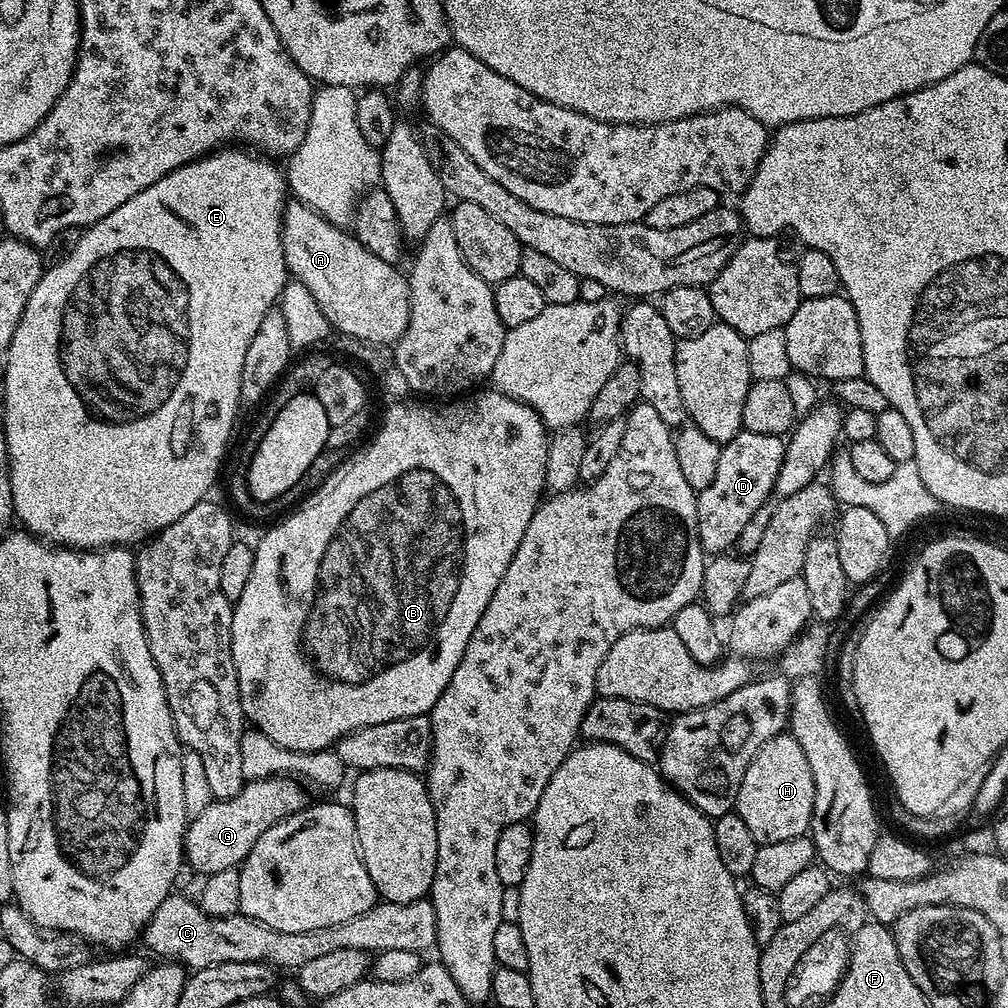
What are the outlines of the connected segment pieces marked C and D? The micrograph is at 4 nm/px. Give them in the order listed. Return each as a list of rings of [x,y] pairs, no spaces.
[[[170,894],[162,902],[162,906],[158,906],[158,910],[154,910],[152,921],[144,927],[142,933],[142,944],[148,948],[153,948],[154,951],[168,962],[179,962],[189,969],[195,970],[206,967],[218,966],[220,963],[262,963],[271,965],[276,970],[281,968],[292,968],[291,970],[299,970],[302,966],[306,966],[306,962],[311,962],[313,958],[323,958],[325,954],[331,954],[334,950],[362,950],[369,954],[377,954],[388,950],[408,950],[419,952],[421,954],[427,953],[427,948],[431,949],[436,943],[436,911],[432,905],[431,899],[425,898],[423,900],[415,900],[414,902],[406,902],[405,904],[389,904],[387,902],[378,902],[370,910],[366,910],[366,914],[358,914],[358,918],[350,918],[350,922],[342,922],[338,926],[322,926],[322,930],[310,930],[309,932],[299,932],[298,934],[290,934],[289,932],[279,932],[270,926],[258,923],[257,920],[251,920],[248,916],[237,914],[235,916],[207,916],[199,903],[195,899],[187,900],[184,896],[176,896],[177,894]]]
[[[743,430],[721,444],[714,482],[699,489],[696,494],[698,538],[705,553],[727,553],[731,549],[728,547],[743,537],[746,522],[753,518],[759,507],[769,503],[775,490],[775,479],[782,468],[785,445],[784,436],[754,434]]]

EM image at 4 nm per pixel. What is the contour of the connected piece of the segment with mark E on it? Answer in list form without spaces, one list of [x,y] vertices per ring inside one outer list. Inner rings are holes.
[[[225,146],[207,156],[201,156],[199,160],[182,165],[178,170],[166,174],[154,186],[134,194],[130,202],[122,202],[118,210],[114,210],[106,218],[99,220],[97,224],[90,224],[79,233],[76,245],[69,252],[55,261],[56,265],[45,267],[40,275],[38,286],[34,286],[34,294],[30,294],[30,302],[26,302],[26,310],[22,310],[22,318],[18,322],[18,330],[14,330],[14,338],[8,347],[8,358],[3,361],[4,388],[2,394],[6,398],[6,446],[8,447],[8,469],[10,470],[10,486],[14,494],[14,510],[16,520],[19,521],[33,536],[53,545],[77,550],[99,550],[113,546],[136,546],[141,542],[161,532],[170,522],[178,522],[186,510],[198,506],[198,502],[209,495],[212,483],[216,475],[221,475],[222,465],[229,451],[228,439],[232,436],[232,427],[236,424],[236,407],[241,407],[240,379],[242,378],[242,362],[246,362],[246,350],[250,347],[250,338],[258,334],[258,326],[262,326],[262,318],[266,318],[268,312],[277,307],[278,301],[284,295],[284,286],[289,283],[290,273],[283,252],[283,224],[286,197],[286,176],[281,165],[268,158],[261,158],[251,151],[240,146]]]

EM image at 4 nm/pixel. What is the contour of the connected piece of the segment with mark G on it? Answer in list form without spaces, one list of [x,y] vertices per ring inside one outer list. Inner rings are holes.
[[[268,776],[264,780],[248,780],[234,798],[209,802],[202,814],[189,819],[188,831],[184,833],[187,867],[207,878],[218,874],[218,870],[230,870],[243,864],[250,850],[254,850],[254,842],[258,842],[270,826],[305,808],[304,788],[305,785],[295,779]]]

